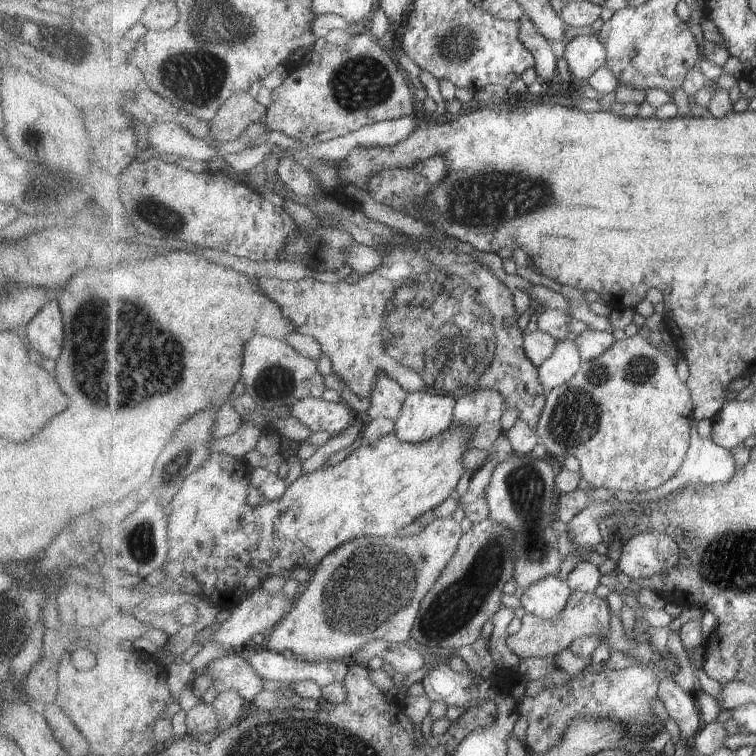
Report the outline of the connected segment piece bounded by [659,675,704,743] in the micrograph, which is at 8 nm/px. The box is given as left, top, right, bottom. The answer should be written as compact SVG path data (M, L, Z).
M672 675L661 681L659 700L667 710L669 716L678 725L680 735L692 743L696 734L704 724L698 708L696 692L687 692L679 684L675 684Z

